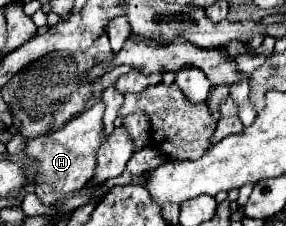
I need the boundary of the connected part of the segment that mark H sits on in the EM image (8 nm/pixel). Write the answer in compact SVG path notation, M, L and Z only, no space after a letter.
M99 101L91 109L73 117L61 129L51 131L43 137L29 139L25 153L39 165L35 173L35 193L45 205L55 205L67 193L83 189L85 183L95 175L97 151L109 139L109 135L105 135L103 131L103 111L105 103Z

